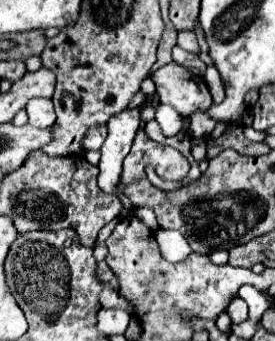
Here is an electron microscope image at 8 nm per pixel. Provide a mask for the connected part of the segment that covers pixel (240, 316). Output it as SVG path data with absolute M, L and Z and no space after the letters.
M234 297L226 309L226 313L230 315L232 323L242 323L248 319L248 305L240 299L240 297Z

